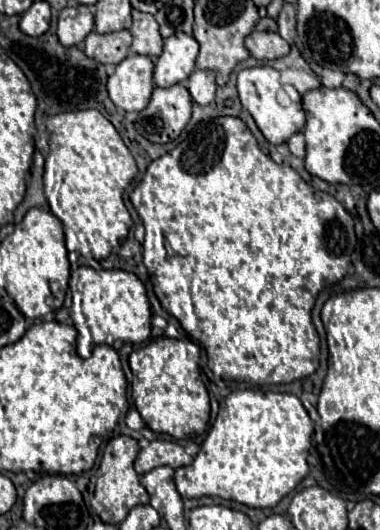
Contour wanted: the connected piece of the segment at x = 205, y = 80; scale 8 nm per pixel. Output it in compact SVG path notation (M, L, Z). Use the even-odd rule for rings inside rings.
M196 69L190 75L190 79L188 79L188 91L190 91L192 99L198 105L208 105L208 103L214 101L214 95L216 95L214 77L216 77L216 73L212 73L212 71L200 71L200 69Z

